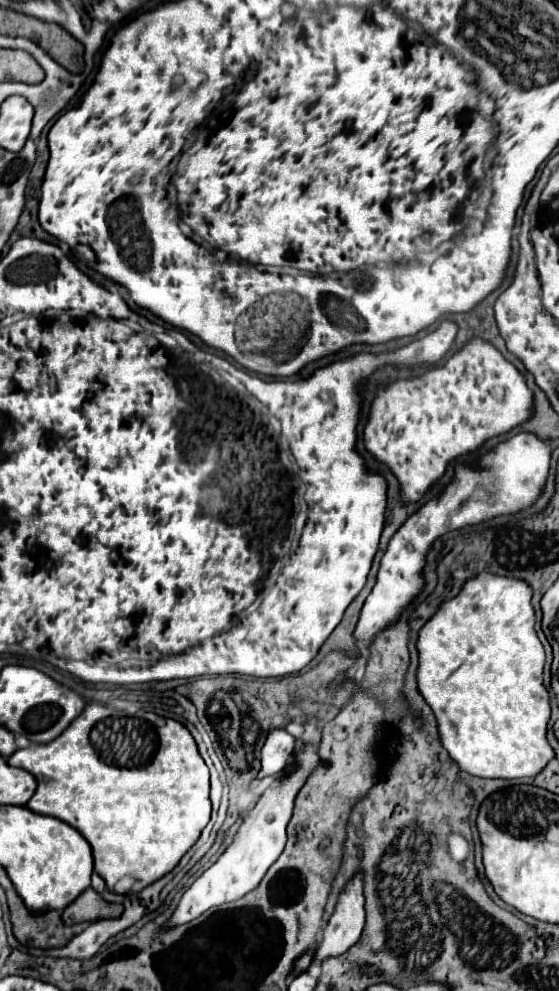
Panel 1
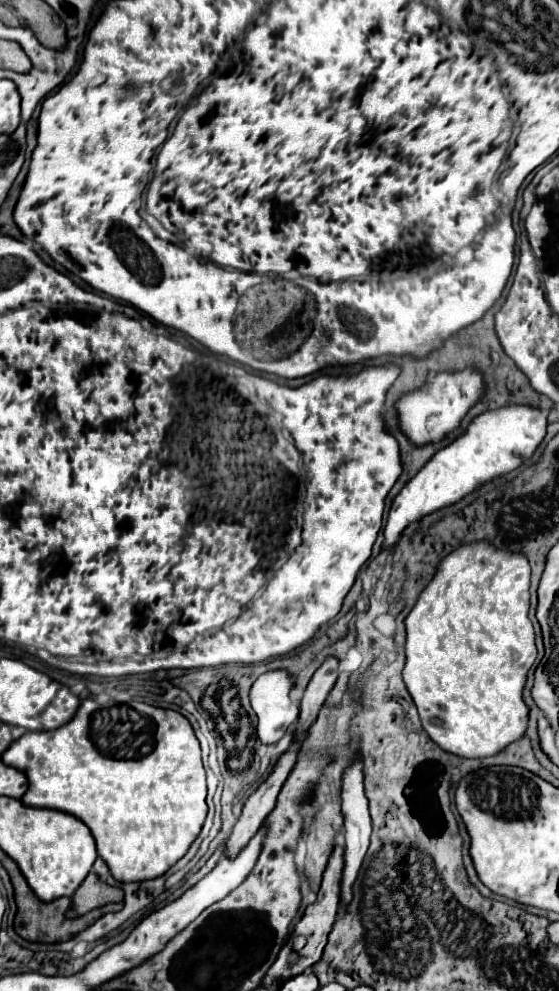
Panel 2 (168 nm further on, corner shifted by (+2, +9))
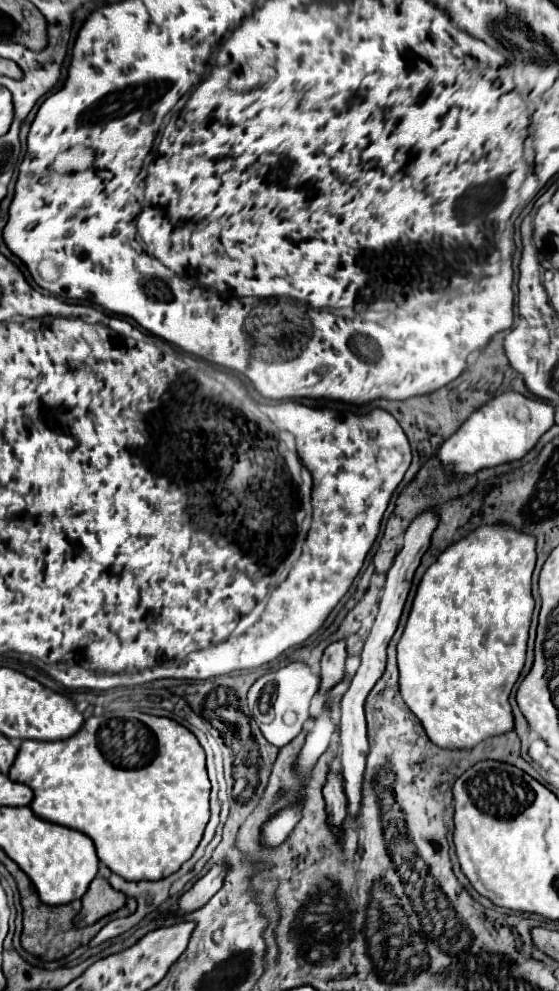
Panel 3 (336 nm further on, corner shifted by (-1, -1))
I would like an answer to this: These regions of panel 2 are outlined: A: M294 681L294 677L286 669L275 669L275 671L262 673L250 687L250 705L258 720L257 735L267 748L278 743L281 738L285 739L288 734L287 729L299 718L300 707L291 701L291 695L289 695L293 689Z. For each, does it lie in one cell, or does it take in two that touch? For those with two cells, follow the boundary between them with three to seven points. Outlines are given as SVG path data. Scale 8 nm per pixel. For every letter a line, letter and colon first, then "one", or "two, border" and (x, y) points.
A: one

